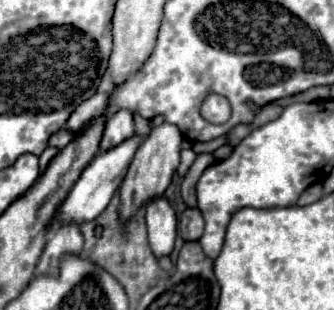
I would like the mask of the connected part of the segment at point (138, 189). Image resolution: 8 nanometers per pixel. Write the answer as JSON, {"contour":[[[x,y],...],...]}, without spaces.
{"contour":[[[162,122],[160,126],[154,126],[150,130],[150,136],[142,142],[142,146],[138,148],[128,174],[120,186],[120,216],[122,218],[130,218],[140,206],[144,206],[148,200],[152,200],[154,196],[162,196],[164,190],[168,188],[174,170],[180,164],[180,150],[182,150],[182,132],[176,124],[170,122]]]}

